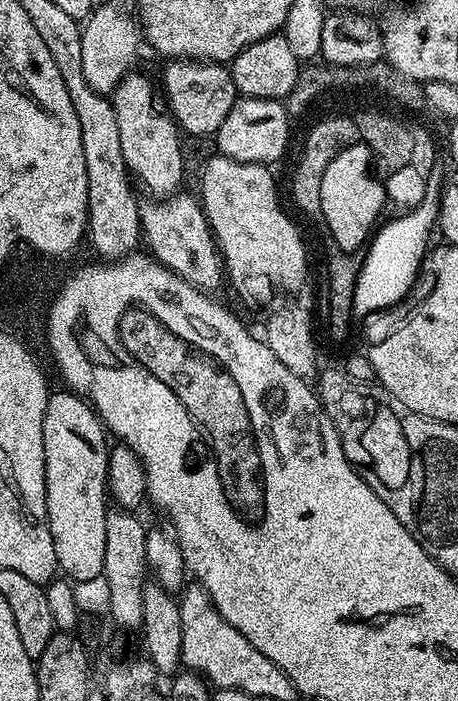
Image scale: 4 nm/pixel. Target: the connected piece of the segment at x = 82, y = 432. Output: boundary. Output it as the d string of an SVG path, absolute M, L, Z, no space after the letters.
M71 390L63 391L53 391L49 395L46 414L42 418L46 514L60 572L75 582L104 575L102 558L106 554L110 443L104 425L87 399Z

